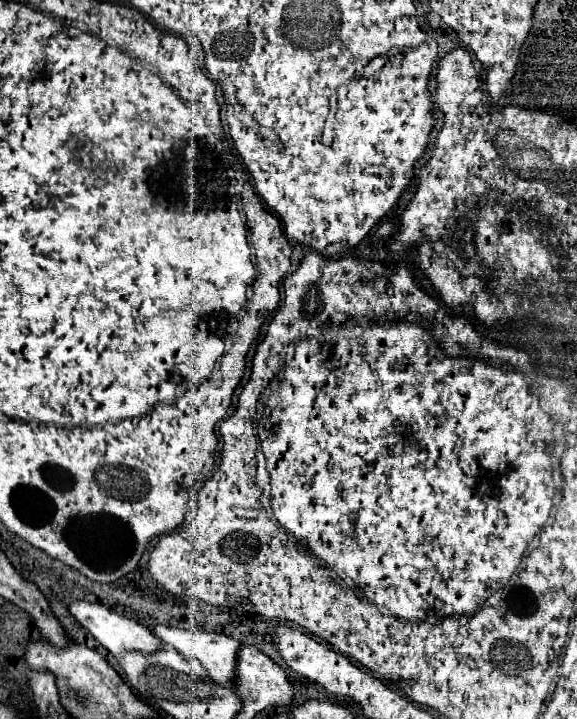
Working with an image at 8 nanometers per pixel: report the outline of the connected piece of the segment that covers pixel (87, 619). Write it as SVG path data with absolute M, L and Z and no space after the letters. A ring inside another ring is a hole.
M75 600L69 604L69 612L75 616L75 620L101 644L105 646L111 654L123 652L123 650L141 650L141 652L153 652L157 648L161 648L161 642L157 640L157 636L153 636L153 632L149 632L149 628L141 626L137 620L119 616L117 612L107 610L103 604L93 604L93 602L85 602L85 600Z

